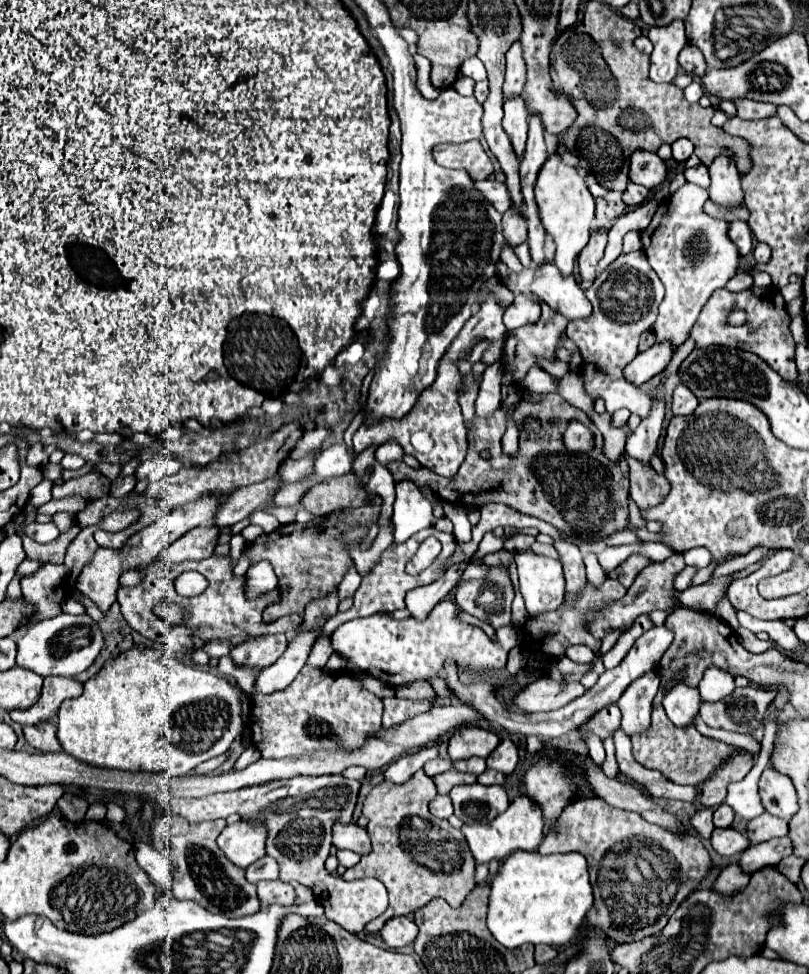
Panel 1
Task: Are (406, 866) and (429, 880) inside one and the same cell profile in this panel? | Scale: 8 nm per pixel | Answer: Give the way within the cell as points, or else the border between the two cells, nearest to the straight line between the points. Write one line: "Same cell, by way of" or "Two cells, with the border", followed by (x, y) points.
Same cell, by way of (419, 871)

